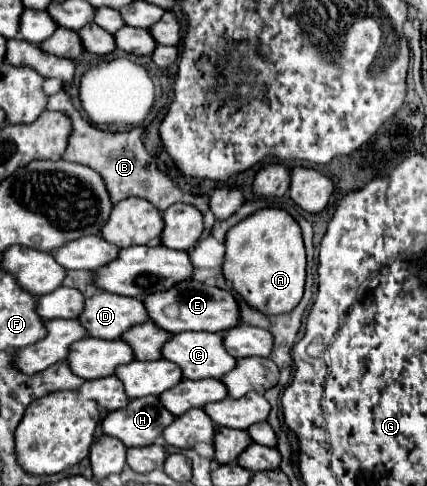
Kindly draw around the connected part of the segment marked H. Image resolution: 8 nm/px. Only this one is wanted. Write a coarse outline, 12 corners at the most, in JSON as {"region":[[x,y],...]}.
{"region":[[157,396],[131,400],[101,420],[127,448],[149,446],[175,416]]}

